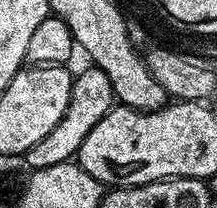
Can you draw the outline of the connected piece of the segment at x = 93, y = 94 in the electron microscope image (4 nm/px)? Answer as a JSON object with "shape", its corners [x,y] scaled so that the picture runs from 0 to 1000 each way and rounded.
{"shape":[[[401,322],[364,370],[355,356],[323,418],[304,548],[276,572],[276,591],[258,591],[258,611],[240,611],[240,630],[221,630],[221,649],[203,649],[203,668],[184,668],[184,688],[166,688],[166,707],[115,736],[111,793],[124,793],[124,817],[336,779],[369,726],[369,688],[387,688],[387,663],[424,635],[424,611],[442,611],[442,591],[461,591],[461,572],[479,572],[479,553],[498,553],[498,534],[525,519],[530,500],[525,423],[516,399],[498,399],[498,361],[479,361],[479,341]]]}

